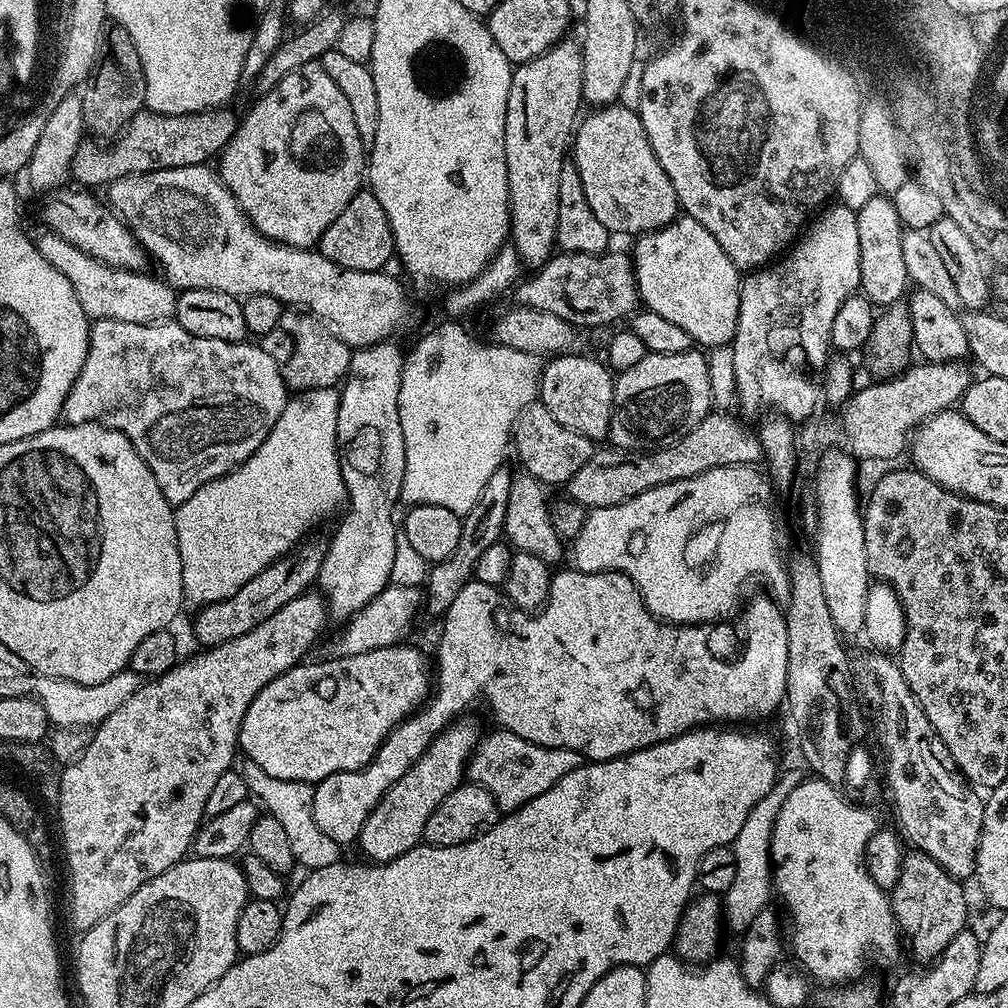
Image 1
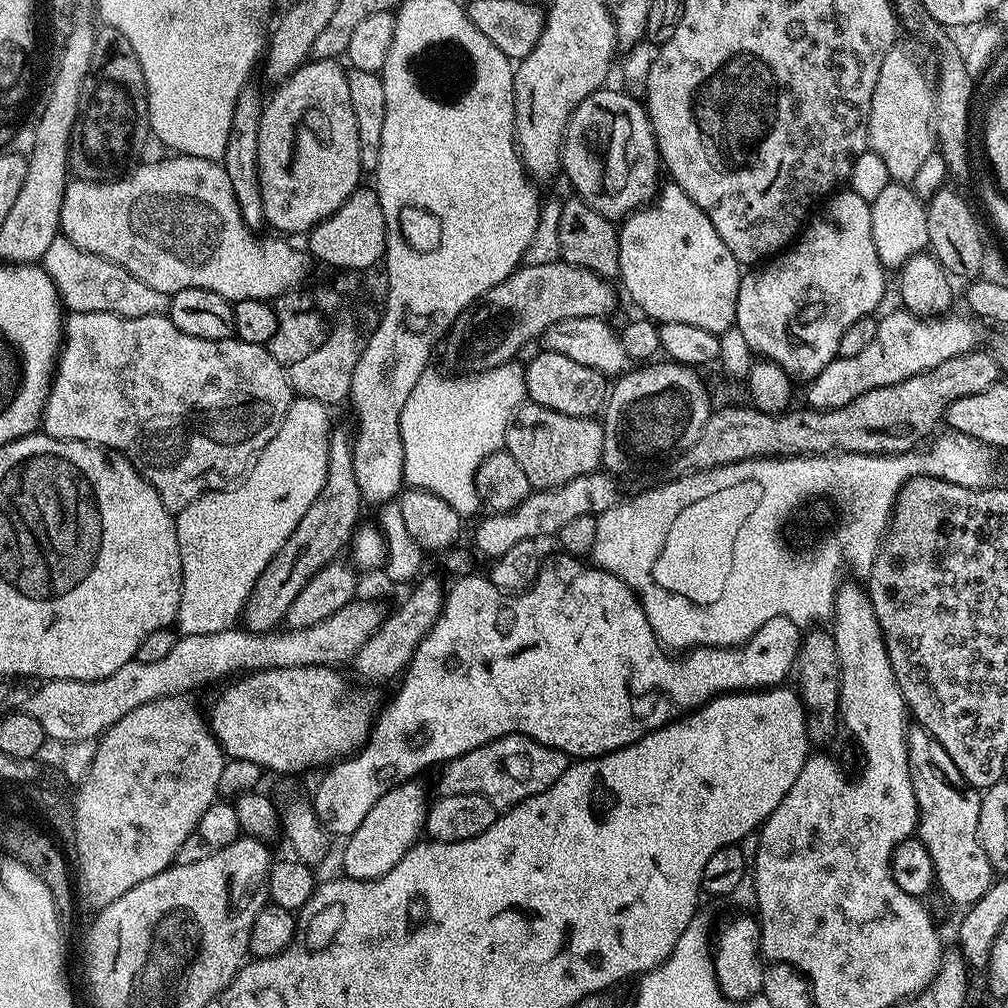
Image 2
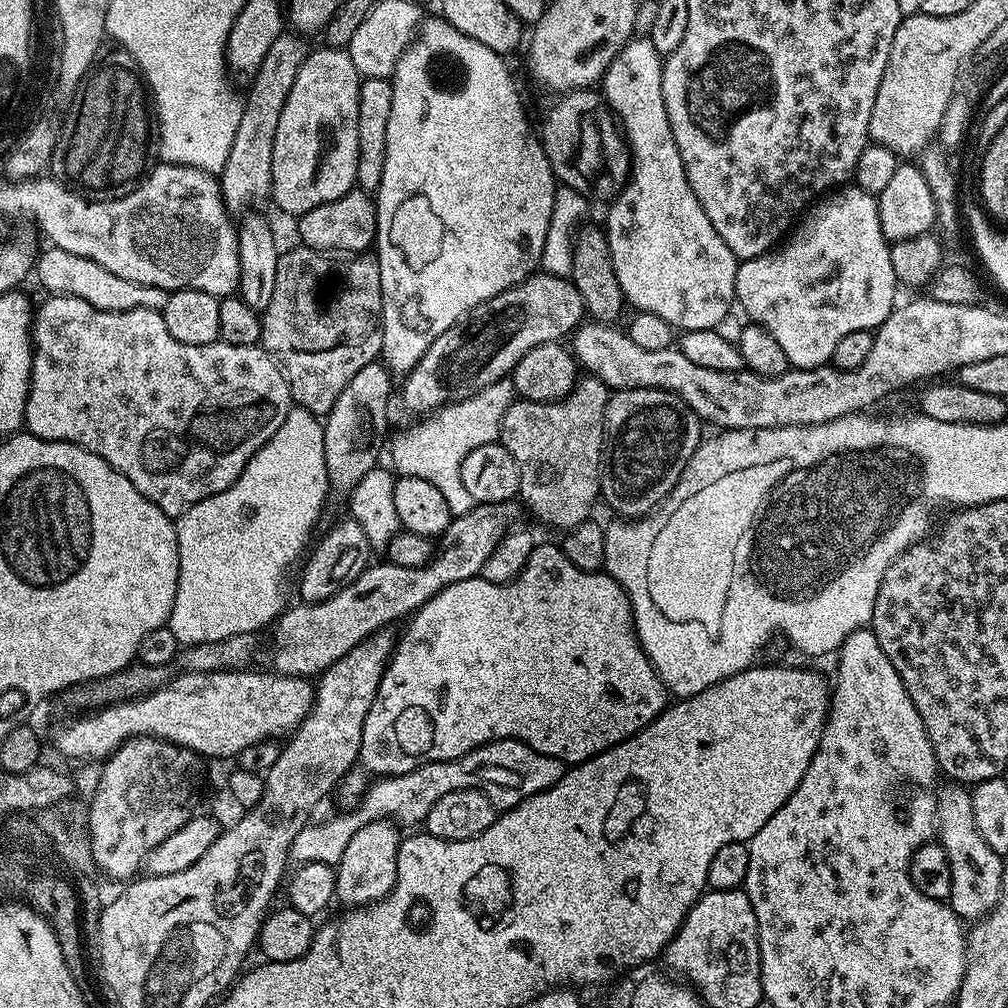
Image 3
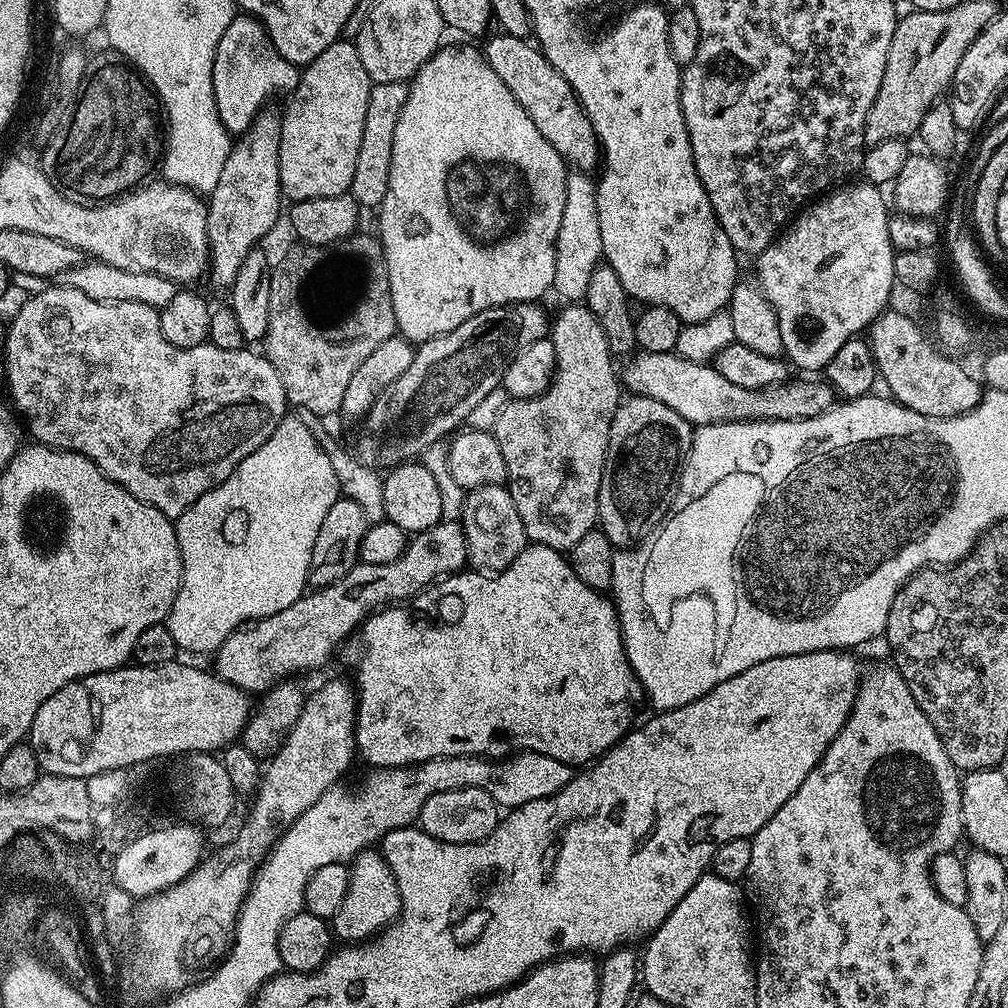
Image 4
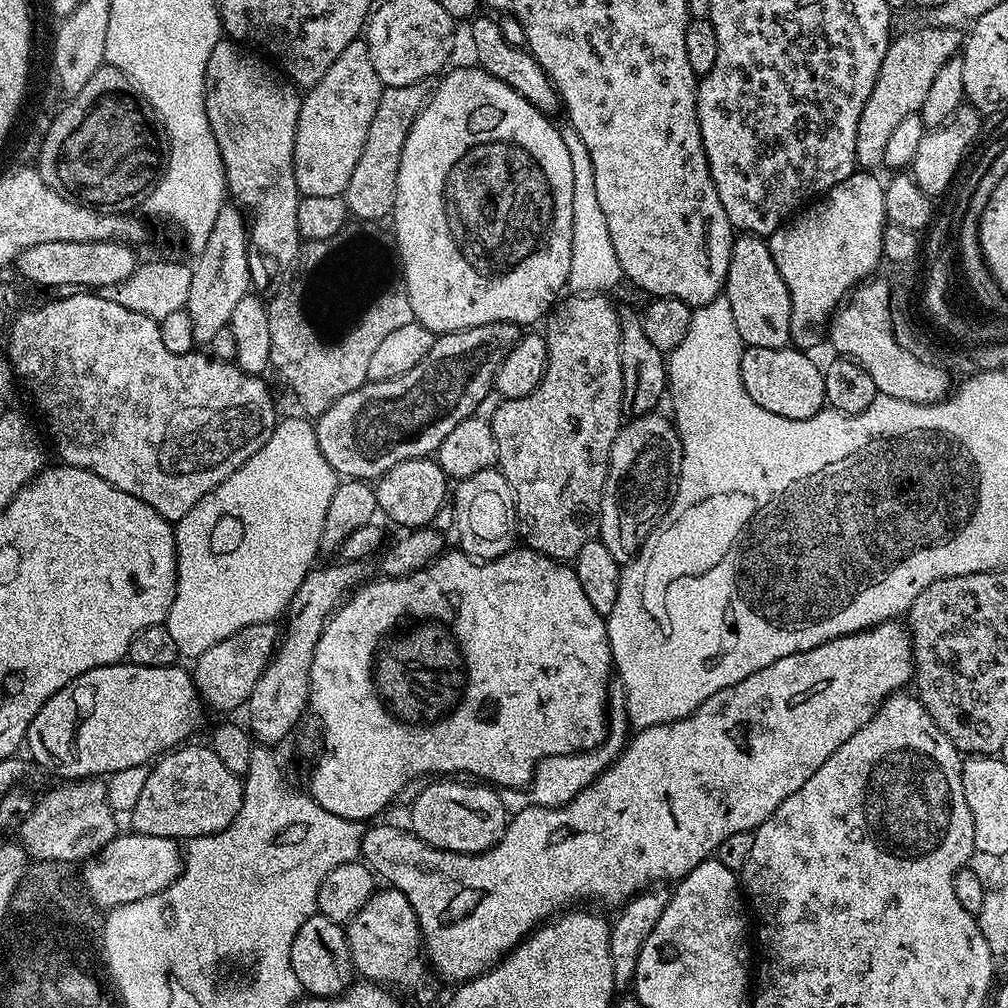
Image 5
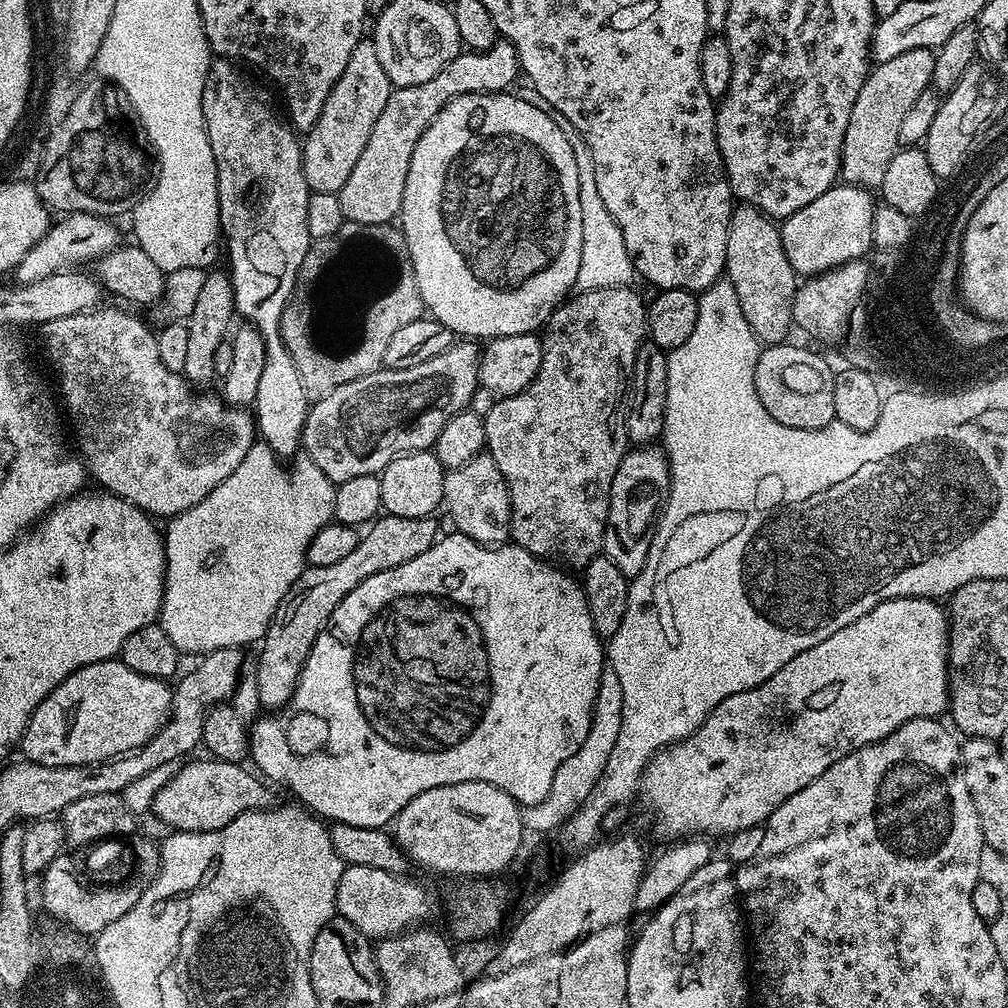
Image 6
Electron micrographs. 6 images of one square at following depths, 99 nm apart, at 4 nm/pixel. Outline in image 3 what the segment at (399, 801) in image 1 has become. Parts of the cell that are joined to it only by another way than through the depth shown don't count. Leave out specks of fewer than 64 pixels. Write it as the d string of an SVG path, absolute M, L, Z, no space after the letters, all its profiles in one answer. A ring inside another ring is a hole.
M391 819L375 820L362 826L346 842L346 850L342 850L342 858L335 865L337 901L344 903L345 909L362 908L366 904L373 904L384 900L392 893L394 882L398 878L398 854L402 832Z

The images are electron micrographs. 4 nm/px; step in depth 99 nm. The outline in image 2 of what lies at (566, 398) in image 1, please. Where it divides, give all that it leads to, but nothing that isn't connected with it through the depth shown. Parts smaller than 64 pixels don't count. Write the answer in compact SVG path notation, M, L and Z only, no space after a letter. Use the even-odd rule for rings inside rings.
M543 350L532 361L524 364L524 385L528 391L527 399L534 404L540 404L544 408L554 410L558 414L570 414L571 416L595 417L603 409L606 403L606 377L604 373L594 370L590 366L582 366L578 362L570 362L562 354L554 354Z

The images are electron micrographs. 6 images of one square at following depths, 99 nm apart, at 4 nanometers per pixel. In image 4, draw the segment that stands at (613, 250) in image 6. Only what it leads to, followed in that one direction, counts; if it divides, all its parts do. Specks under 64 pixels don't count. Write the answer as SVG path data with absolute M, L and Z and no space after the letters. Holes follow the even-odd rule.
M569 171L566 178L566 206L562 209L562 226L558 226L552 292L560 295L564 302L583 301L590 286L590 274L594 274L603 255L602 230L598 230L596 180L589 173Z

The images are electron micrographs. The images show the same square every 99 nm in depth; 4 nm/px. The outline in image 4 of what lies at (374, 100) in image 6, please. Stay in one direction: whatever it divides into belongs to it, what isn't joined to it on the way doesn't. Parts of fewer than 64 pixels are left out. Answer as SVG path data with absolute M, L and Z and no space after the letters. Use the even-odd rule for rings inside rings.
M343 38L326 46L326 50L301 71L298 86L290 94L292 101L288 109L283 109L280 121L280 191L287 199L289 196L289 201L342 196L351 189L373 83L370 74L366 74L366 66L362 66L362 58L358 58L355 43Z

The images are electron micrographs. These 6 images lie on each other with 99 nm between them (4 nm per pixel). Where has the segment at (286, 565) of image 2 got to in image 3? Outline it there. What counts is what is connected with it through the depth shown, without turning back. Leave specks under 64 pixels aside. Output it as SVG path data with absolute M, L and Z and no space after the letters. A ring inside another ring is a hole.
M373 362L362 366L346 390L338 394L338 402L323 417L324 453L326 454L326 474L331 499L347 501L349 492L358 486L358 482L368 471L377 467L380 456L380 435L384 432L388 420L388 399L392 396L393 373L383 363Z

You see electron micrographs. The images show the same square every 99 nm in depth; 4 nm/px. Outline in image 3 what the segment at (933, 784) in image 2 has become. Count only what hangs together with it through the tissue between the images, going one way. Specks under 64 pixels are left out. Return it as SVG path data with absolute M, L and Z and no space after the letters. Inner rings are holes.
M948 782L939 789L936 802L936 830L938 842L950 858L950 876L952 878L952 899L950 907L961 921L975 922L984 919L998 902L1002 890L1002 866L1005 861L1001 853L990 850L978 834L974 822L972 793L967 787Z

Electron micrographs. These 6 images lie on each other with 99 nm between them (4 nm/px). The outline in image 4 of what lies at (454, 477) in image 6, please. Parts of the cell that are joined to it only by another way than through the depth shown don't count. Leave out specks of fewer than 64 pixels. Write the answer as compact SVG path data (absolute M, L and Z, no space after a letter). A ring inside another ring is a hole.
M504 484L494 486L478 486L465 495L464 509L460 512L458 523L464 527L464 537L468 547L468 564L475 571L495 574L506 570L518 554L530 543L526 530L522 526L522 518L518 518L518 510L510 498Z

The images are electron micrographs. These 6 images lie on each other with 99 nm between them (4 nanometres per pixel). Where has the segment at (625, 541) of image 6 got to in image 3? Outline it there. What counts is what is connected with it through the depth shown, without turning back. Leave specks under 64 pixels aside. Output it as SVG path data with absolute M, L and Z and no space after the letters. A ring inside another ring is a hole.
M622 388L613 391L608 397L606 414L606 451L600 474L600 496L616 511L620 518L639 518L647 516L660 507L674 486L680 480L685 466L690 462L694 450L702 439L702 421L694 413L685 411L677 403L673 392L662 388Z

